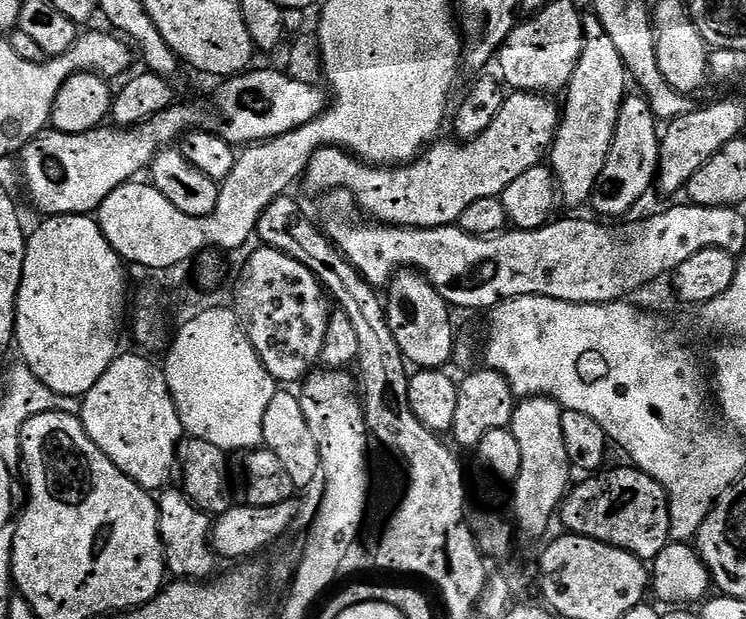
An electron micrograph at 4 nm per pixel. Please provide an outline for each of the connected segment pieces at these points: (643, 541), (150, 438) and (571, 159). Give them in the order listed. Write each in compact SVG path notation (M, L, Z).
M635 466L627 467L609 467L584 478L577 488L575 485L565 496L558 509L558 520L568 527L565 529L571 535L618 546L640 560L651 562L672 540L668 496L654 478Z
M139 355L116 356L111 366L83 395L79 417L94 446L98 446L98 450L102 450L102 454L106 454L106 458L110 458L110 462L114 462L114 466L122 470L122 474L129 476L146 491L156 494L173 483L172 472L174 476L178 468L180 441L185 439L186 433L170 394L168 379L164 377L163 367L159 363L151 364L147 355Z
M595 14L585 15L582 58L578 58L578 66L574 66L574 74L563 93L560 125L550 149L550 167L561 205L580 208L591 201L598 174L606 166L606 154L610 154L610 142L614 142L618 110L629 88L628 72L606 27Z

